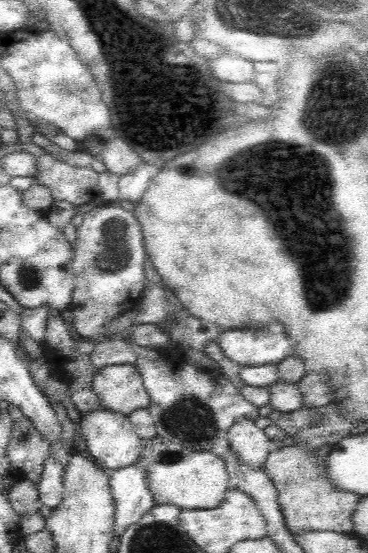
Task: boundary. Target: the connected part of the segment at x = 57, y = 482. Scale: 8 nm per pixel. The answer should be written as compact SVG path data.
M55 449L51 452L51 456L45 463L41 479L37 481L37 491L39 499L45 511L53 510L61 500L64 493L64 471L54 458Z

